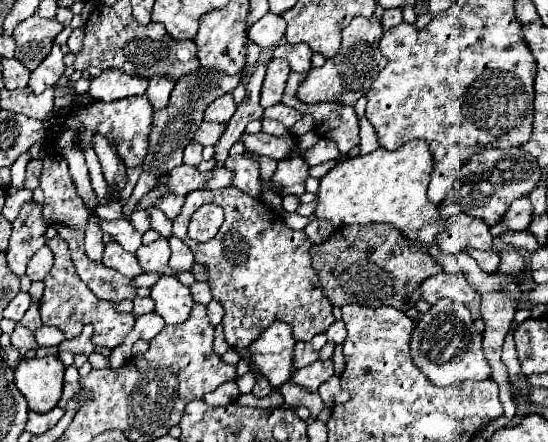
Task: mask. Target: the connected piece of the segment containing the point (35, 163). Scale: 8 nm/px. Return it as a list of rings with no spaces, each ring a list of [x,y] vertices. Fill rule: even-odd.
[[[30,159],[26,167],[25,188],[34,190],[39,186],[42,171],[42,161],[40,159]]]

